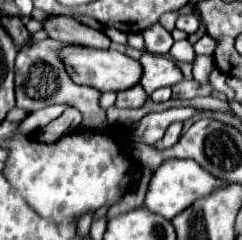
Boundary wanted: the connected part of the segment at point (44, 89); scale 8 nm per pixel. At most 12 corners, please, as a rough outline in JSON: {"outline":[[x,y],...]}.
{"outline":[[44,39],[16,57],[16,107],[68,103],[86,127],[106,129],[100,91],[70,79]]}

